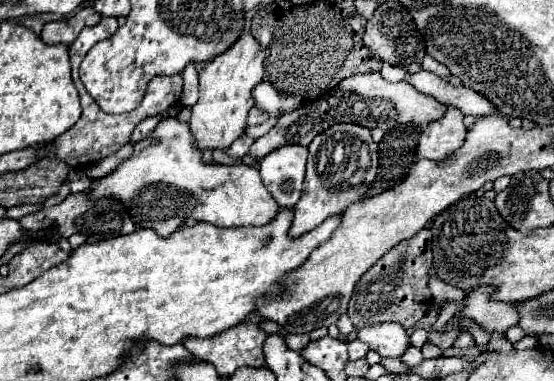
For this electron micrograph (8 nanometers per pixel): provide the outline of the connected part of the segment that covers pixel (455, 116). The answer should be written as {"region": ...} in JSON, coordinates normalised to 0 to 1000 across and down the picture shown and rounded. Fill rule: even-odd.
{"region":[[[809,283],[809,299],[791,320],[780,320],[755,367],[755,415],[773,415],[783,425],[801,425],[816,409],[841,362],[841,336],[834,325],[834,294],[827,283]]]}

